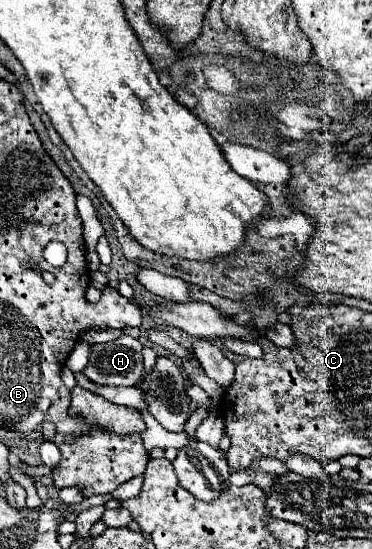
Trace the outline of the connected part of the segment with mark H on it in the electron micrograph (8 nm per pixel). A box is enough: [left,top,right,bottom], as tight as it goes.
[83,335,143,385]

